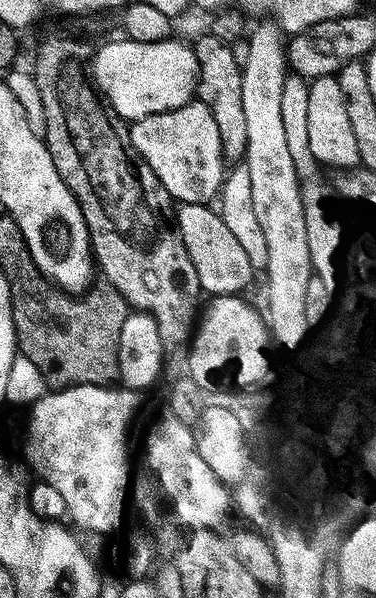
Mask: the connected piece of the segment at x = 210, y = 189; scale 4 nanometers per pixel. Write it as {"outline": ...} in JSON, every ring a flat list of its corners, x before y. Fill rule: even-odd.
{"outline":[[194,98,189,104,179,108,164,110,158,114,148,114,144,118,133,121,128,131,130,145,136,149,138,157,149,166,152,174,156,174,156,178,160,178,164,190,168,190,168,194,174,197,175,201,184,204,206,204,213,196,215,199,219,195,224,179,220,132,216,130,216,122,212,119,212,110,208,110,208,106,204,106,201,100]]}

